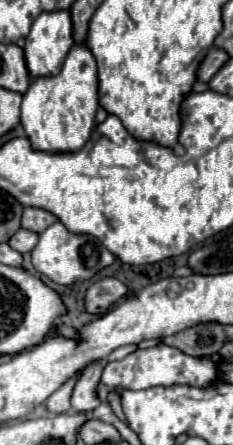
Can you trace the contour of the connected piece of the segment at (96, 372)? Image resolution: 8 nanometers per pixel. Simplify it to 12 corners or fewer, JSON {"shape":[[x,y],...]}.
{"shape":[[94,360],[82,372],[72,394],[72,412],[88,414],[100,404],[94,388],[106,360]]}

